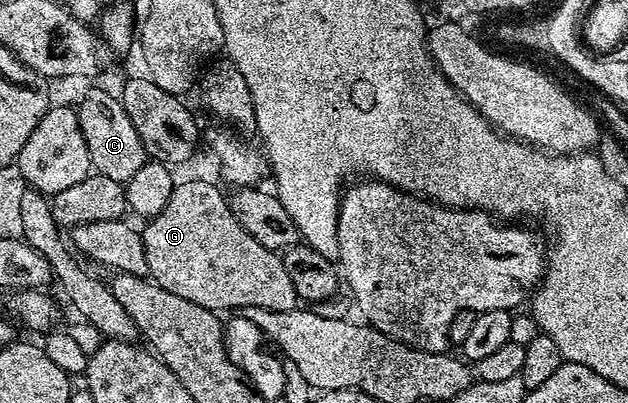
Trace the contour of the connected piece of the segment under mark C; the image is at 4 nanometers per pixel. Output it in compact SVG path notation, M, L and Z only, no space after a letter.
M91 90L77 102L77 109L81 136L85 138L85 148L89 152L92 169L109 177L109 180L126 184L149 157L120 99L107 90Z

